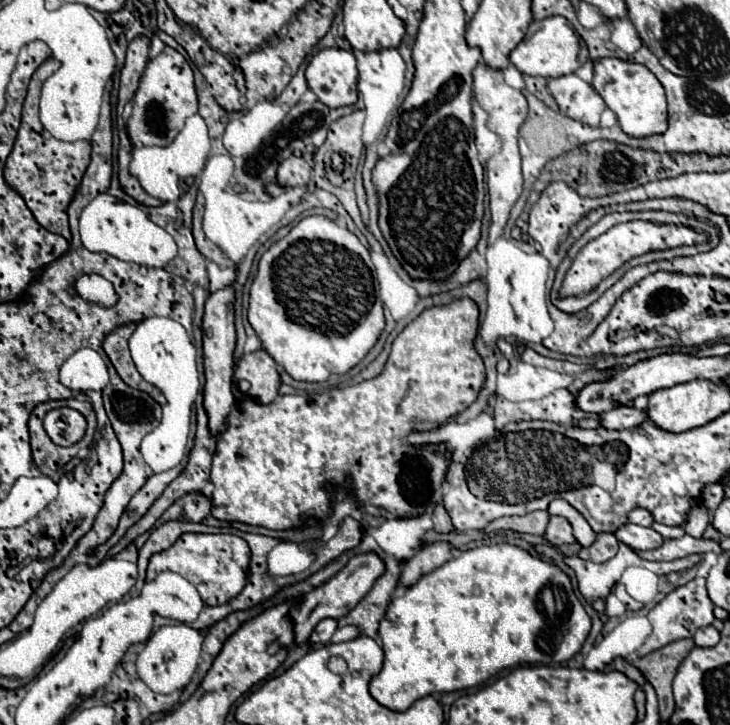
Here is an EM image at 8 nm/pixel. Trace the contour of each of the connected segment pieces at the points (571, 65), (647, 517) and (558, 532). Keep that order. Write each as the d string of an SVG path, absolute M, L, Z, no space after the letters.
M547 17L541 21L541 29L537 29L531 37L525 37L519 47L511 51L511 63L525 75L541 75L541 77L561 77L575 73L589 57L585 43L575 33L565 17Z
M633 509L633 511L629 513L629 521L631 521L631 523L635 523L635 525L643 525L643 527L651 527L655 519L651 517L651 513L649 513L647 509Z
M551 517L549 519L549 527L545 531L545 539L551 541L555 547L565 545L565 543L575 543L575 537L571 533L571 527L561 517Z

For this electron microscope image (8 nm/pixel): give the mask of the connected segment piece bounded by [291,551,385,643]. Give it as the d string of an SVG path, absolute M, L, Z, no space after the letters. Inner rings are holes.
M369 551L369 553L359 553L359 555L351 557L349 563L337 575L333 575L327 583L313 589L311 593L307 593L303 597L303 601L297 603L295 609L291 611L291 617L295 621L295 643L305 643L321 619L345 617L367 595L367 591L373 587L373 583L383 573L385 573L385 563L377 557L377 553Z

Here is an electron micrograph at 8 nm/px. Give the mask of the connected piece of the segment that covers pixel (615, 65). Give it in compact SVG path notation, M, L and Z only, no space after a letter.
M599 59L593 63L593 89L603 97L605 105L617 115L621 129L629 137L651 137L665 133L667 129L667 103L665 91L659 79L643 65L627 63L621 59Z

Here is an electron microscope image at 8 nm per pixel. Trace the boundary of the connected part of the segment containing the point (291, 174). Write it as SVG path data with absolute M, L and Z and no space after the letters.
M289 157L277 167L277 183L283 187L303 187L309 183L309 179L311 167L299 157Z

